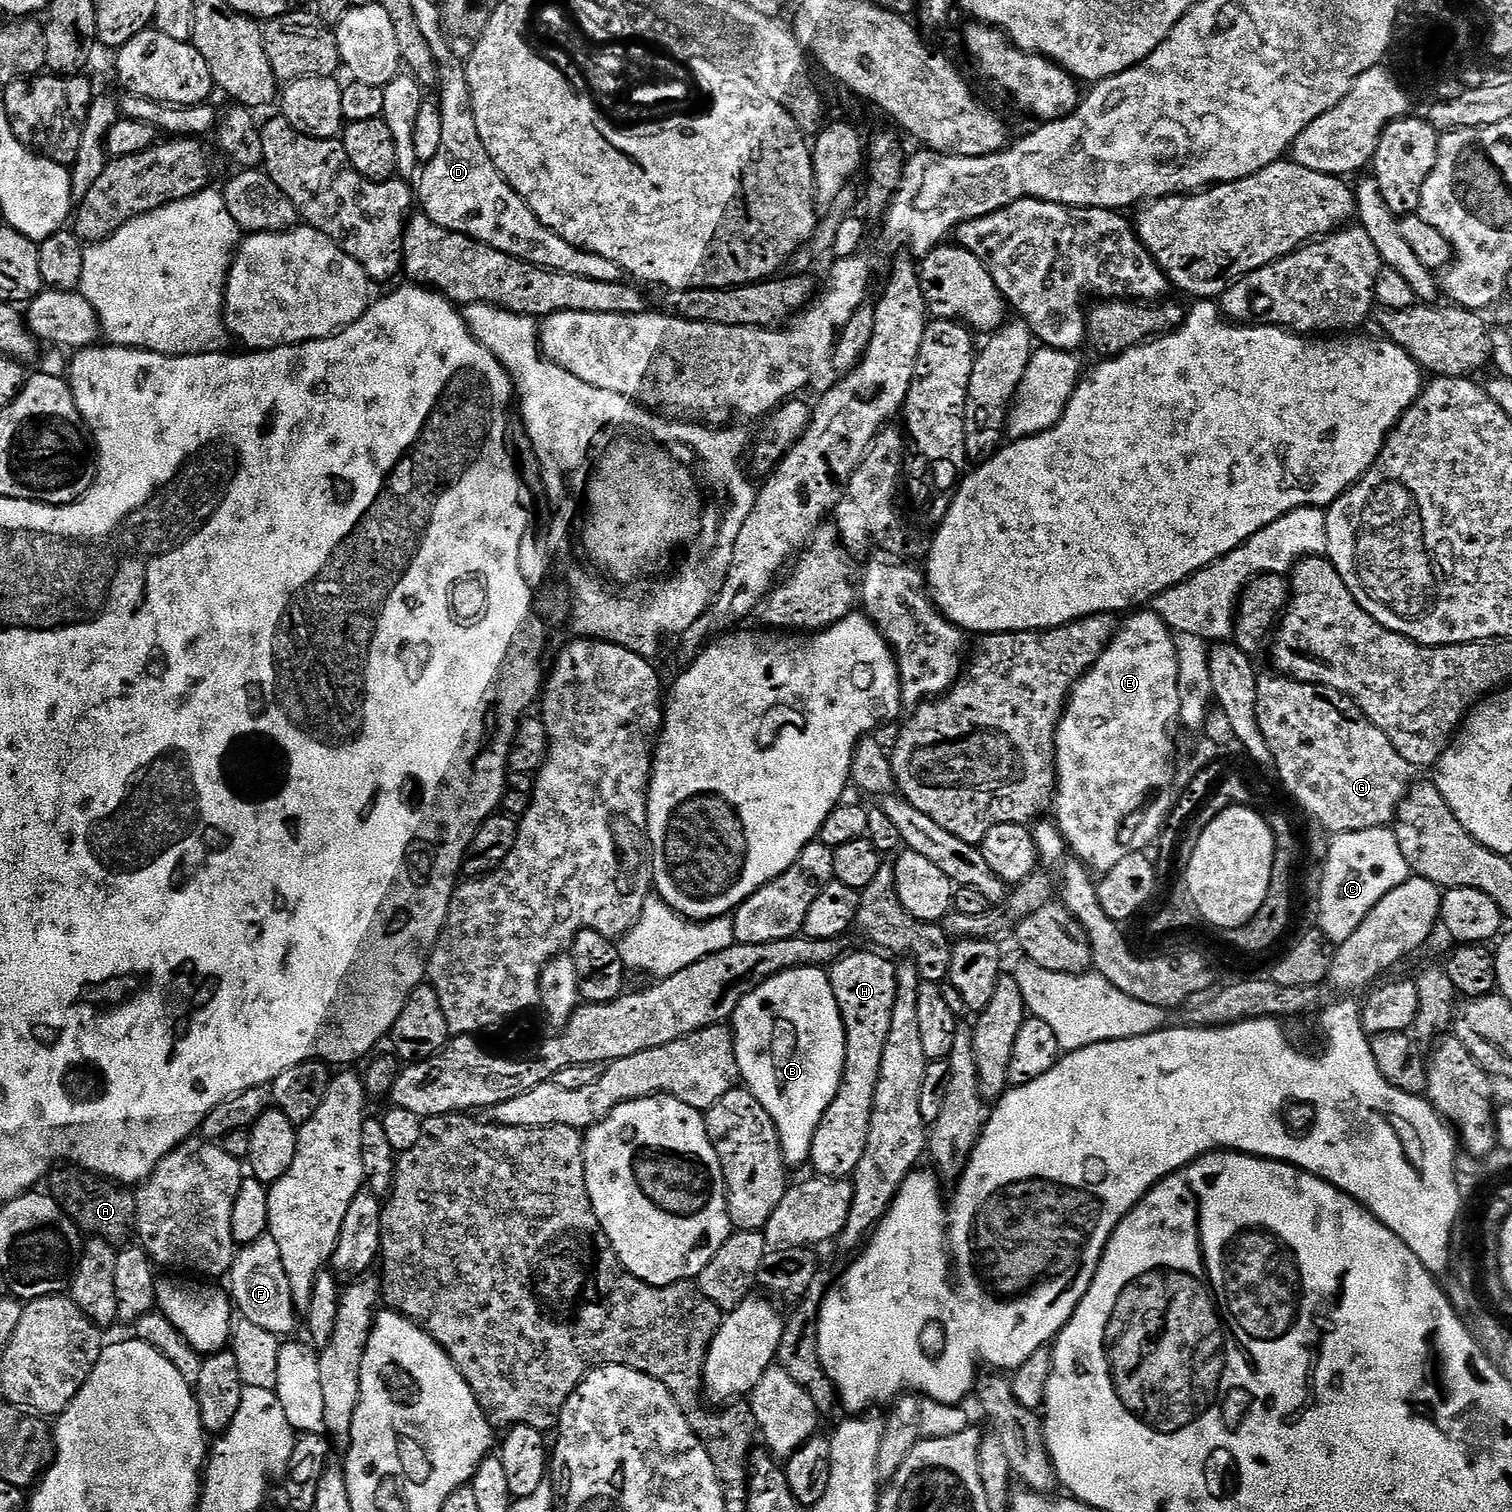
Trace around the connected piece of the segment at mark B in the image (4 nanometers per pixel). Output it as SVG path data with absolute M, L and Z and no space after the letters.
M820 966L791 968L762 982L742 1002L730 1021L732 1037L736 1043L736 1057L740 1080L752 1089L754 1098L776 1123L780 1145L784 1151L784 1163L789 1166L809 1163L814 1146L814 1130L822 1122L822 1114L834 1102L838 1086L844 1077L846 1062L846 1034L844 1018L834 996L829 973Z

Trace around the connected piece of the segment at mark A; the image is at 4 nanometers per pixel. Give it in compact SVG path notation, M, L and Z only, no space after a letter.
M79 1166L53 1167L47 1184L47 1191L60 1203L64 1213L75 1222L81 1233L109 1242L133 1235L136 1227L136 1193L131 1187L109 1180L107 1176L86 1172Z

